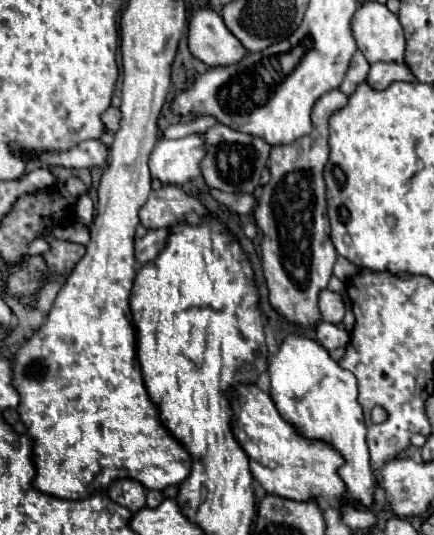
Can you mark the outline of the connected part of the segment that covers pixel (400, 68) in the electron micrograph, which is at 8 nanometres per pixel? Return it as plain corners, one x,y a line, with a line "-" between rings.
376,62
376,64
372,64
370,74
366,78
366,82
378,90
390,86
392,82
400,82
400,80
402,82
416,80
416,76
412,74
412,70
406,62

